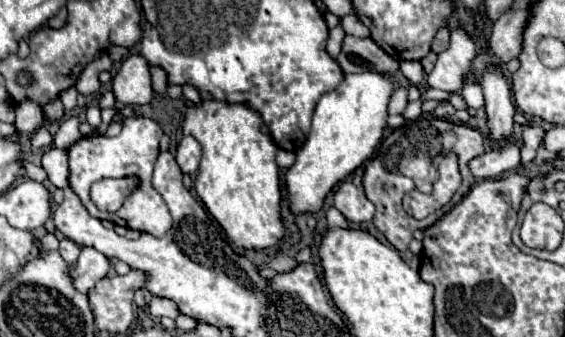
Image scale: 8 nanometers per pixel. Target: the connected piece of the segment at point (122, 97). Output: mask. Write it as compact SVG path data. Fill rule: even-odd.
M132 53L128 55L116 77L112 79L116 101L122 105L146 105L152 101L152 81L150 81L150 69L142 55Z

